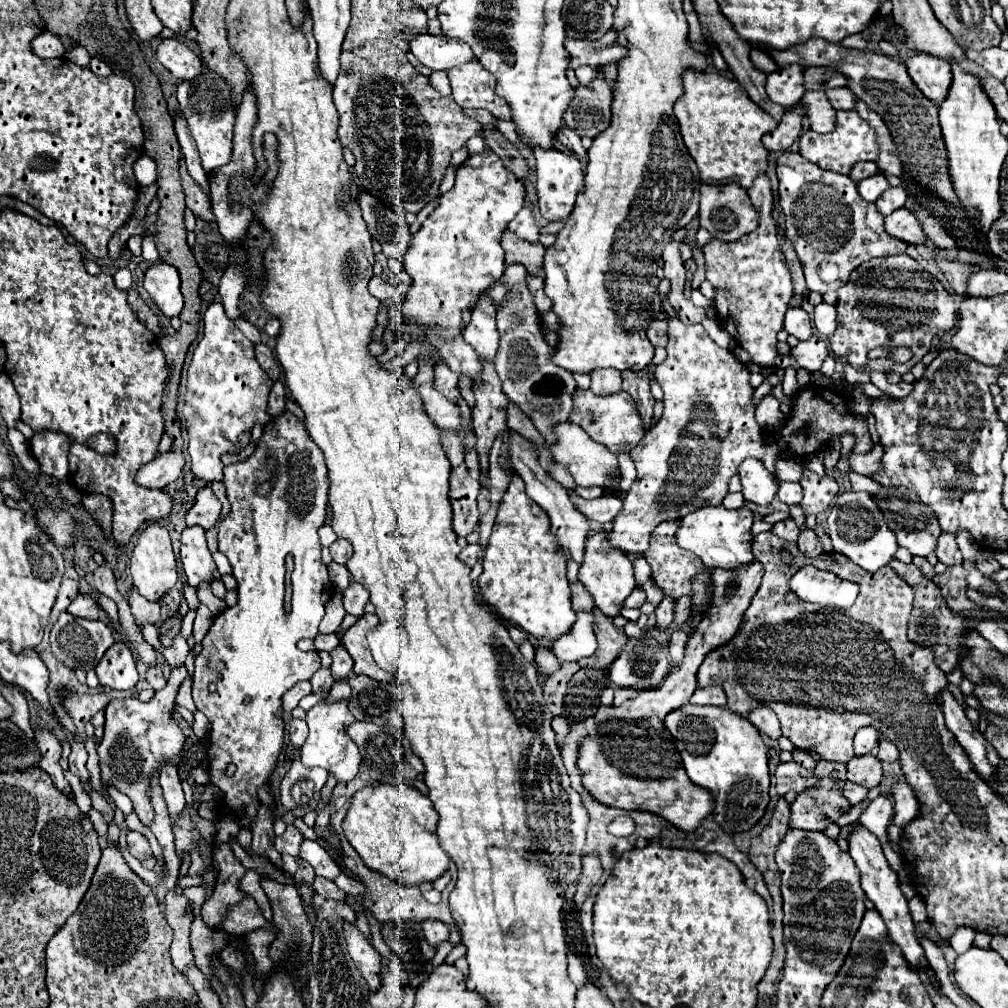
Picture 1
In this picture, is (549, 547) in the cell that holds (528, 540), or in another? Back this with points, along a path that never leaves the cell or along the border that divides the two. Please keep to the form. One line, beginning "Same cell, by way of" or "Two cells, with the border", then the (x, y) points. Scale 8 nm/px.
Same cell, by way of (548, 544)

